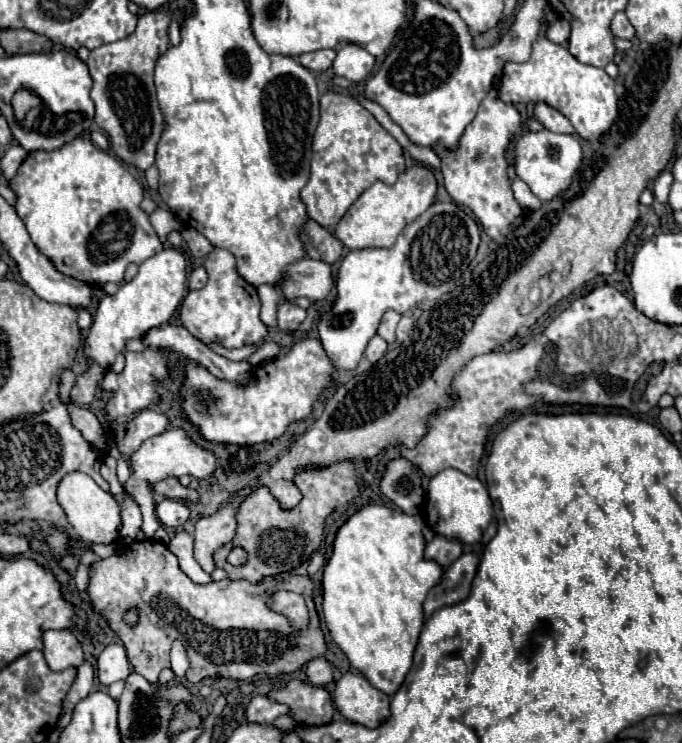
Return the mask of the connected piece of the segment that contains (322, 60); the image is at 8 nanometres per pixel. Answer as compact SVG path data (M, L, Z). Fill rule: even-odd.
M316 50L298 56L298 62L312 72L324 72L332 66L334 58L336 58L336 50Z

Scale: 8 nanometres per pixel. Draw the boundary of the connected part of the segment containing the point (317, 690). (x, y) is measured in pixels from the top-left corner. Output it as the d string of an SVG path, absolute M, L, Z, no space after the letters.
M292 680L282 690L270 692L270 698L288 704L292 710L290 716L298 724L320 726L320 724L332 722L334 704L332 704L332 696L326 692L326 688Z

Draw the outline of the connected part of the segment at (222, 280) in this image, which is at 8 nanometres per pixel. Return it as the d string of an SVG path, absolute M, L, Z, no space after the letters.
M214 248L206 262L208 282L200 290L190 290L180 306L180 320L186 330L202 342L218 342L226 348L242 348L246 344L260 344L268 330L260 320L260 298L256 288L236 272L236 258L226 248Z

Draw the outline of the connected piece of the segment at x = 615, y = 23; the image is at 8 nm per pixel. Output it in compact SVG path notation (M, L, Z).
M620 12L620 14L616 14L614 16L614 20L612 20L612 32L618 36L618 38L628 38L628 40L632 40L634 38L634 34L636 34L636 30L634 30L634 26L628 22L628 18L626 18L626 14L624 12Z

